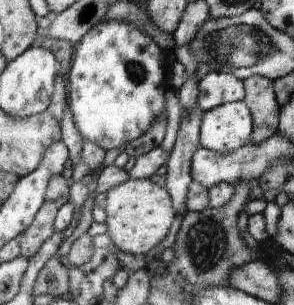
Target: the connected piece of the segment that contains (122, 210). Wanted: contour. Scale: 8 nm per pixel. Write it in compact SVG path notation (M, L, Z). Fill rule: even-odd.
M130 179L114 186L106 194L106 233L111 246L125 254L146 255L168 235L174 220L170 192L150 179Z

